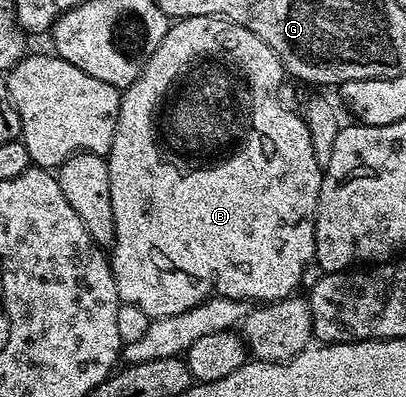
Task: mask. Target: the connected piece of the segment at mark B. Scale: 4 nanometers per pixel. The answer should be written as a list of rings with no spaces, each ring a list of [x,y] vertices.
[[[183,17],[171,24],[169,31],[166,32],[164,39],[160,43],[160,47],[156,47],[156,51],[152,51],[152,55],[148,59],[146,66],[140,71],[140,75],[124,90],[122,102],[118,108],[118,119],[114,126],[112,147],[108,154],[108,175],[110,176],[110,186],[112,187],[112,219],[114,220],[114,243],[109,250],[108,260],[112,275],[116,279],[116,291],[121,304],[140,307],[140,311],[144,311],[144,315],[148,315],[153,319],[155,317],[167,317],[168,315],[180,315],[184,311],[199,305],[200,302],[211,296],[215,290],[217,296],[235,297],[237,301],[248,301],[251,303],[283,301],[285,297],[293,297],[299,292],[298,284],[301,283],[302,276],[306,273],[306,265],[313,266],[315,264],[316,231],[314,228],[316,227],[317,200],[320,196],[323,166],[318,164],[316,155],[312,151],[312,139],[310,138],[310,131],[306,126],[305,120],[299,114],[297,117],[282,102],[282,97],[278,94],[282,89],[282,77],[284,78],[282,60],[278,58],[276,51],[272,51],[272,47],[268,47],[268,43],[264,43],[264,39],[260,39],[252,31],[248,31],[231,21],[226,21],[222,17]]]

